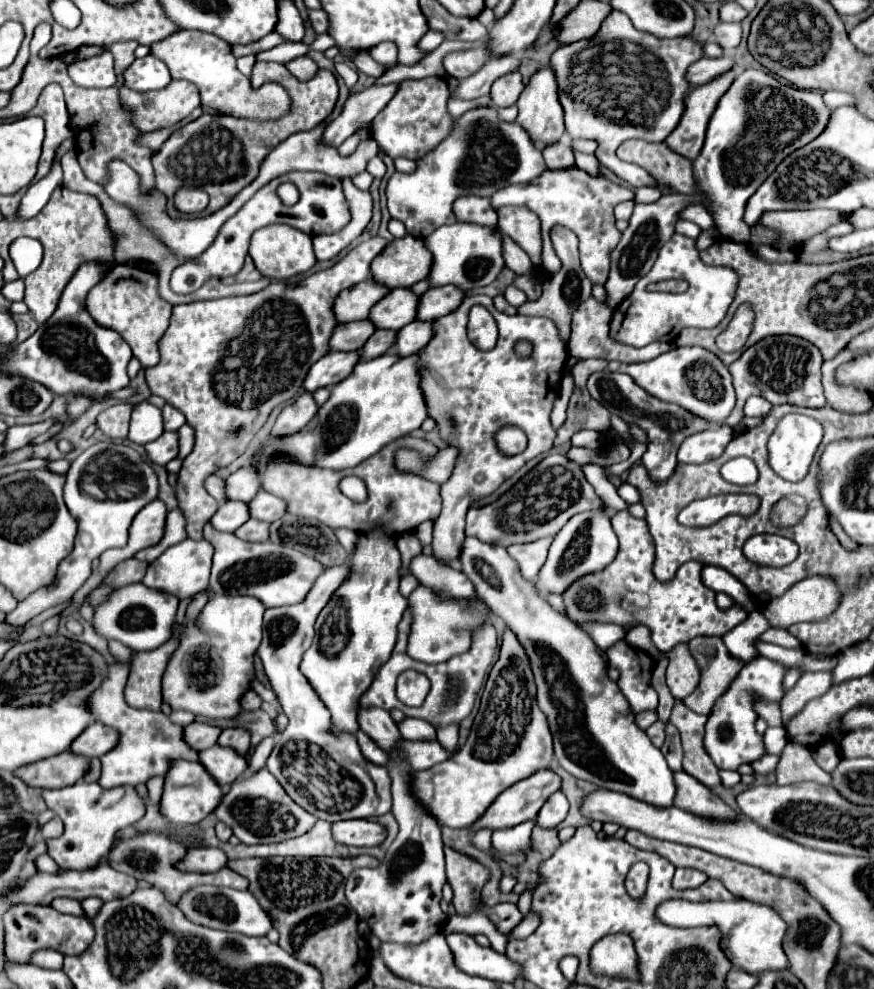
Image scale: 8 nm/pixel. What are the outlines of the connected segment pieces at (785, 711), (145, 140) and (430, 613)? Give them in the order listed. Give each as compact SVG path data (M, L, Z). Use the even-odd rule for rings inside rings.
M831 671L806 672L800 676L796 686L784 694L780 706L782 706L782 720L788 722L794 718L812 698L822 696L832 686Z
M166 128L166 130L156 130L156 132L148 132L148 134L144 134L142 136L142 144L144 146L150 146L154 152L158 152L160 150L160 146L172 136L172 132L174 132L176 128Z
M418 586L408 596L408 602L410 602L414 622L412 622L412 632L408 636L406 654L412 660L424 664L446 662L454 654L466 652L470 648L470 632L476 630L484 620L488 620L488 608L484 606L484 602L468 602L468 604L440 602L436 594L426 586Z

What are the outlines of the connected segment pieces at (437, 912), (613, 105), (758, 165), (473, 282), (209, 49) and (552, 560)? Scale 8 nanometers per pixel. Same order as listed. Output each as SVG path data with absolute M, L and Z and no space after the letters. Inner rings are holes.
M360 708L358 722L360 730L366 732L390 756L388 772L392 778L394 798L392 814L400 824L400 832L378 868L358 868L350 874L346 882L346 898L382 942L418 944L432 934L442 932L446 926L446 914L440 910L442 884L446 882L440 824L412 792L414 770L410 768L408 760L394 750L398 748L402 736L390 714L386 710Z
M612 10L598 34L588 40L560 46L552 54L550 66L556 74L558 98L564 108L568 134L572 138L596 140L598 162L626 180L632 188L658 186L640 166L618 160L616 148L630 138L646 142L666 140L684 114L684 100L692 90L686 80L686 70L690 64L704 58L702 48L704 44L690 36L674 40L652 38L652 34L638 32L622 12Z
M744 70L730 86L730 90L720 98L718 110L712 114L708 130L706 130L706 140L692 162L692 172L694 172L694 182L696 190L702 194L692 194L688 196L690 204L700 204L704 206L718 229L720 236L734 242L748 242L750 240L750 226L742 220L744 208L748 198L756 192L756 188L766 180L768 174L774 172L774 168L794 150L806 146L814 138L822 134L830 120L832 110L824 104L820 92L812 90L800 90L792 84L784 84L776 80L774 76L766 74L764 70Z
M468 222L440 226L434 234L430 234L430 238L426 238L426 248L434 254L434 266L428 276L430 284L432 286L454 284L464 292L492 284L498 278L498 274L504 270L502 238L504 234L498 226L488 228Z
M180 30L170 38L152 44L152 54L166 62L172 72L172 80L188 80L200 88L202 108L212 108L224 116L262 122L278 120L292 108L290 94L278 82L266 82L262 88L252 90L250 80L236 68L236 58L230 44L212 34L200 30Z
M604 508L574 514L566 522L566 526L556 534L556 538L548 550L548 560L538 574L536 586L542 596L550 594L550 592L562 594L562 590L566 590L566 586L570 586L570 582L574 582L582 574L598 572L614 560L614 554L618 552L618 540L616 538L602 538L602 530L608 530L608 532L612 530L608 512Z

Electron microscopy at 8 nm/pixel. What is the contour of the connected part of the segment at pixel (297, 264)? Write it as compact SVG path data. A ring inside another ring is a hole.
M274 224L256 230L250 242L250 256L262 276L276 278L276 280L286 280L296 274L308 272L316 262L312 252L312 238L286 224Z

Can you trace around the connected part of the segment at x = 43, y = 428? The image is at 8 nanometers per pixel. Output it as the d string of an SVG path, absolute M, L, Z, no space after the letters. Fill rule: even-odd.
M50 418L46 422L38 422L38 424L30 424L30 426L12 426L6 432L6 452L28 446L36 436L48 432L54 424L58 424L56 418Z

